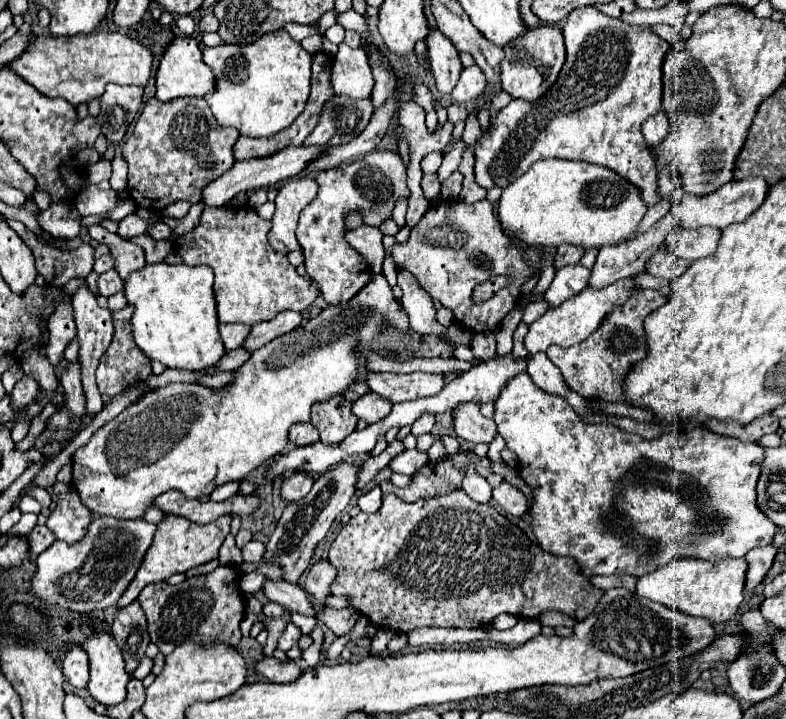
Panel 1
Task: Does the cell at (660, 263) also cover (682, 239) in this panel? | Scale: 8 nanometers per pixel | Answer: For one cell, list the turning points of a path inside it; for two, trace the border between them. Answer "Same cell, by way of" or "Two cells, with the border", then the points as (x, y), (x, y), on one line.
Two cells, with the border (664, 245), (664, 249), (668, 249), (668, 251), (675, 254), (675, 256), (678, 256), (680, 259), (683, 260), (688, 260), (690, 261), (690, 263)

